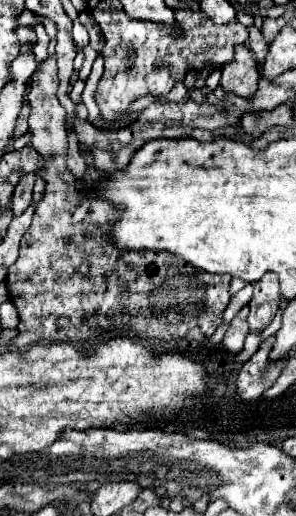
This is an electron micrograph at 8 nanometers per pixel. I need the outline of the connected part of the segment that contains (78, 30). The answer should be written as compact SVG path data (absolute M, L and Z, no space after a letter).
M78 19L74 21L72 35L74 35L74 41L76 41L76 45L78 45L78 47L88 45L88 31L86 31L86 27L84 27L84 25L82 25Z

